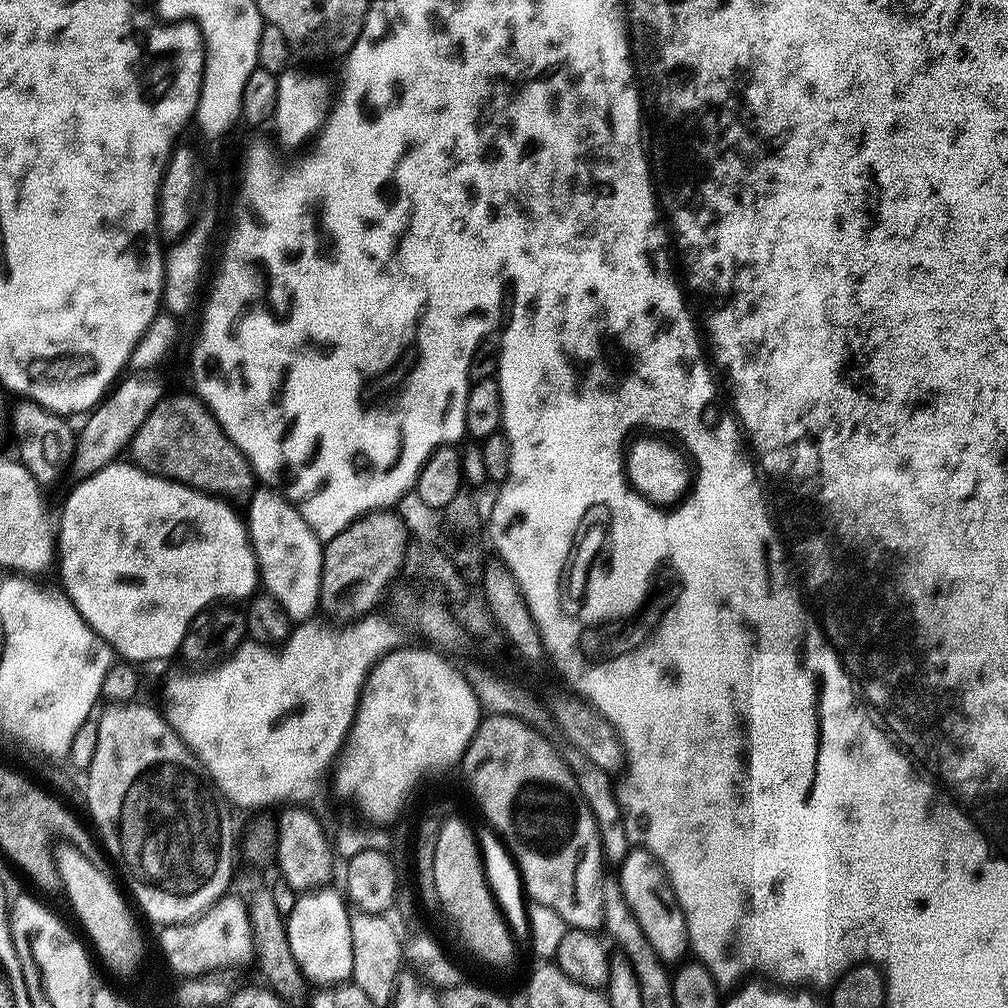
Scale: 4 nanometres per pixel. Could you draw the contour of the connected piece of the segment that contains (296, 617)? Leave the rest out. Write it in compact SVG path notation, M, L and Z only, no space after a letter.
M270 486L253 489L246 512L246 527L260 569L261 583L294 622L311 619L319 607L321 570L324 561L323 543L310 530L283 493Z

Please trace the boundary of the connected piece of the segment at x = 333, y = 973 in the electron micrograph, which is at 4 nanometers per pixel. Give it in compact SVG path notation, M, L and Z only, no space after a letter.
M321 886L297 895L294 910L286 917L290 950L305 981L316 986L335 986L352 979L354 950L350 946L350 908L332 886Z

